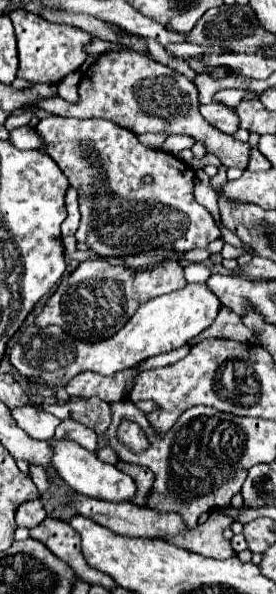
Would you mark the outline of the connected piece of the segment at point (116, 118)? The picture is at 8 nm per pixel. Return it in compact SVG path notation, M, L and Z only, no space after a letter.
M104 51L84 73L78 85L80 101L70 105L62 97L40 99L34 107L50 111L60 117L102 117L116 125L126 127L128 131L140 133L166 133L166 135L192 135L196 141L206 145L206 151L214 153L226 167L248 167L250 145L236 141L232 135L214 131L210 123L198 115L198 89L184 75L172 71L166 65L160 65L136 51Z

